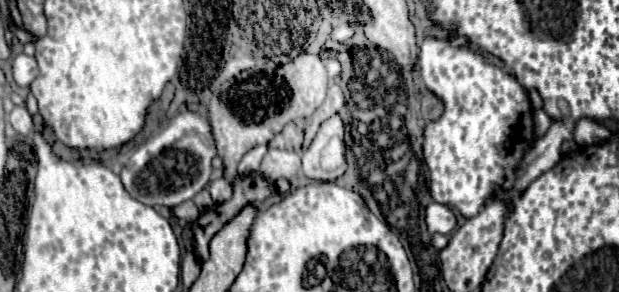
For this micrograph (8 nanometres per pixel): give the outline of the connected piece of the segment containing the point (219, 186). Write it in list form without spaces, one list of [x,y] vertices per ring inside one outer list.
[[[220,178],[220,180],[212,180],[210,186],[208,186],[208,190],[210,190],[214,202],[218,202],[218,204],[230,200],[230,196],[232,196],[232,184],[230,184],[228,180],[224,180],[224,178]]]

